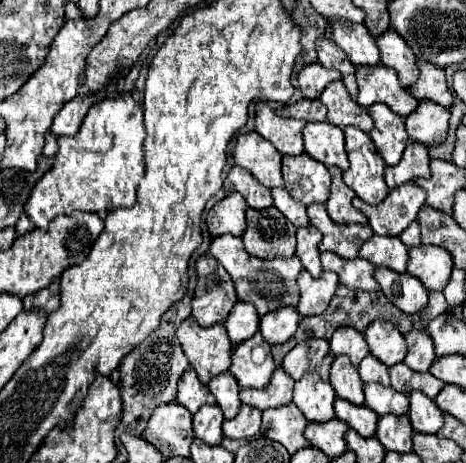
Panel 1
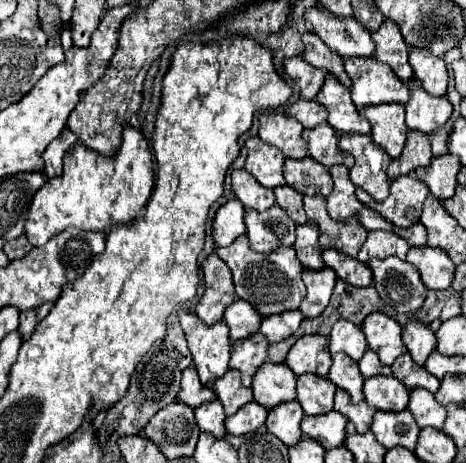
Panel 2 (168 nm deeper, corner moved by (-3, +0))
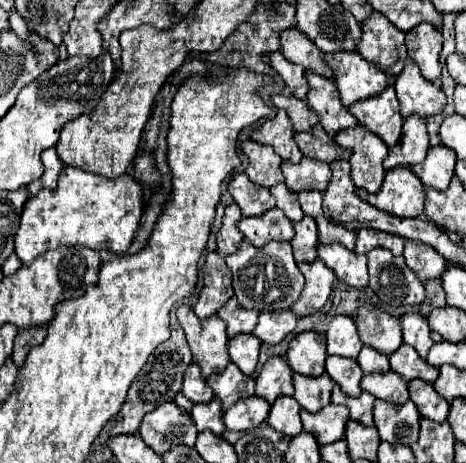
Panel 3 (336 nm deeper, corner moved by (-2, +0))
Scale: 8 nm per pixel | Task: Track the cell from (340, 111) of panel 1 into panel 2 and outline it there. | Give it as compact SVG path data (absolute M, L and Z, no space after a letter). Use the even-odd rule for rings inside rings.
M328 74L316 100L326 106L328 124L336 132L340 132L340 134L344 134L344 132L370 134L372 126L364 116L360 116L358 108L354 106L352 98L350 98L350 90L342 82L336 82L336 78L332 78L332 74Z

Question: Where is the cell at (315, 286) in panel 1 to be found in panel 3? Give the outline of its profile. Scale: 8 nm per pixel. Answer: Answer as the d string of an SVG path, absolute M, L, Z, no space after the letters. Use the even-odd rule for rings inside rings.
M319 258L311 264L299 264L299 270L305 276L305 288L291 310L299 316L309 316L315 314L331 296L335 274Z

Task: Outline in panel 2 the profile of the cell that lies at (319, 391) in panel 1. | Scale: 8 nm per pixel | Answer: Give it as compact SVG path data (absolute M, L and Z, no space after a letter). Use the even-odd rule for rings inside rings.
M314 374L298 376L298 402L308 416L328 414L334 406L336 386Z

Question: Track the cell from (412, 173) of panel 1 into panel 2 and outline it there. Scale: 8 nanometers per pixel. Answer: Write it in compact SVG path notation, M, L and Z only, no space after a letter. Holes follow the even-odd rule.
M410 130L402 156L398 160L394 160L392 168L388 166L386 174L388 174L388 178L398 178L398 176L410 174L418 168L428 168L430 160L432 160L432 150L430 150L428 136L422 132Z

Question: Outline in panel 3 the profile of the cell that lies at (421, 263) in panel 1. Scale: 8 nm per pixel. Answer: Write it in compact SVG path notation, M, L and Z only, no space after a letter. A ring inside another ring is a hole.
M415 240L405 242L403 258L407 266L419 276L421 282L441 278L441 274L447 270L447 260L433 248Z

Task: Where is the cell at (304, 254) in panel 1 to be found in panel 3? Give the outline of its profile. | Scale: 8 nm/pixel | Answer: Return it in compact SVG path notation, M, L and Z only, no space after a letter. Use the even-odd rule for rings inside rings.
M303 216L295 226L295 238L291 240L295 262L315 262L317 260L317 226L311 216Z

